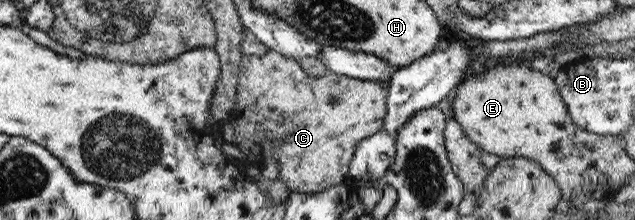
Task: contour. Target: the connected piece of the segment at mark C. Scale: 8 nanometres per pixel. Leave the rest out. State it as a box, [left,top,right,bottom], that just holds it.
[226,50,386,194]

